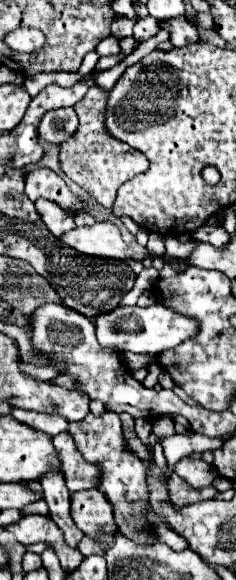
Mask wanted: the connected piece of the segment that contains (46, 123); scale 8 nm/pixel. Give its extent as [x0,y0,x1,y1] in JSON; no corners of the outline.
[38,107,78,145]

